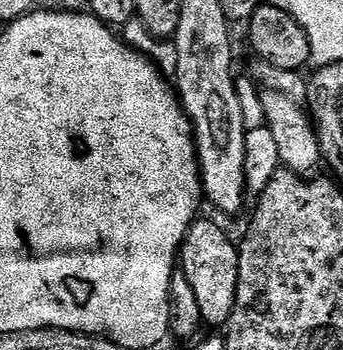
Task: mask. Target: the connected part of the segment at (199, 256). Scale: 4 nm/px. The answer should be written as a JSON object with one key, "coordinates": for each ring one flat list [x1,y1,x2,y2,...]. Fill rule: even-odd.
{"coordinates":[[196,220,189,228,181,247,181,272,189,280,193,293,197,296,197,305,201,307,201,316,208,327,222,327,229,320,235,307,237,296,237,268,239,267,239,252,236,243,215,222]]}

